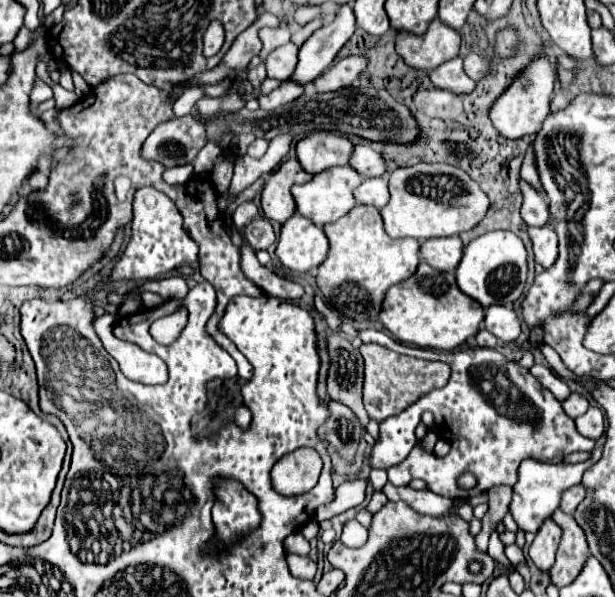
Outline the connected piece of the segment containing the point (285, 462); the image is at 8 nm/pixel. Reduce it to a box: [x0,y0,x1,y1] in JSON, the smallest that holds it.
[271,448,321,496]

